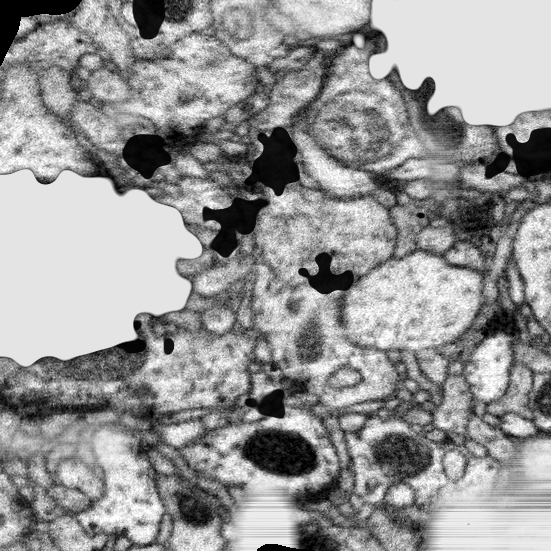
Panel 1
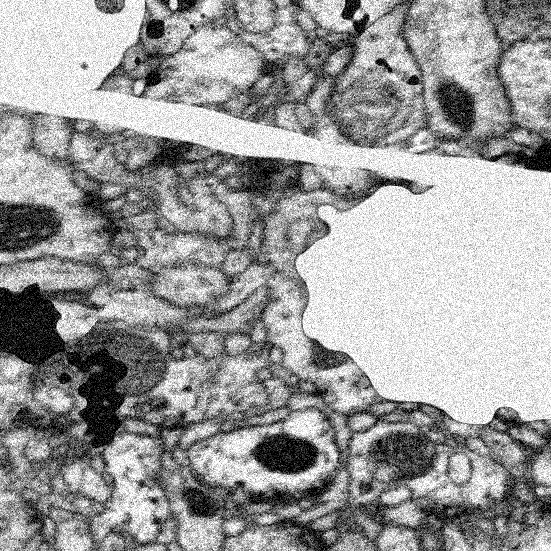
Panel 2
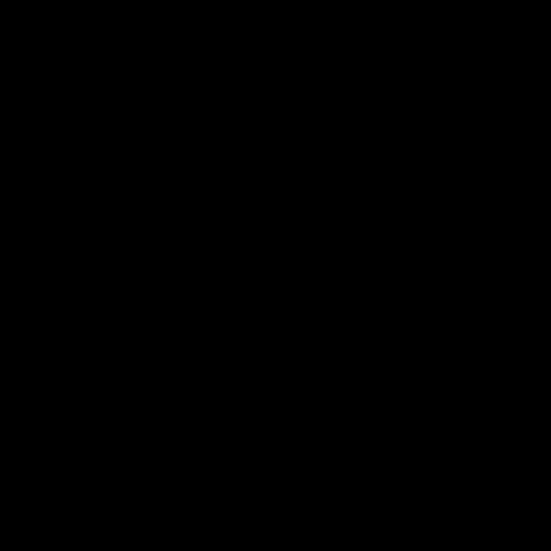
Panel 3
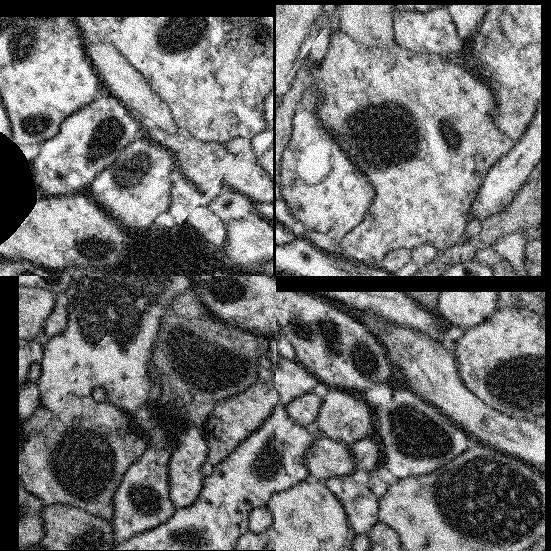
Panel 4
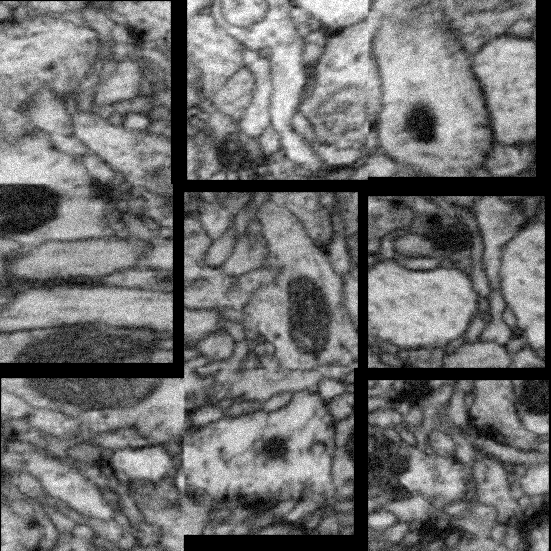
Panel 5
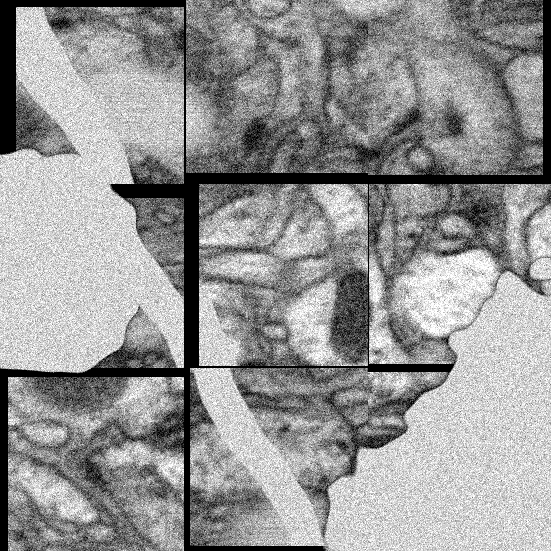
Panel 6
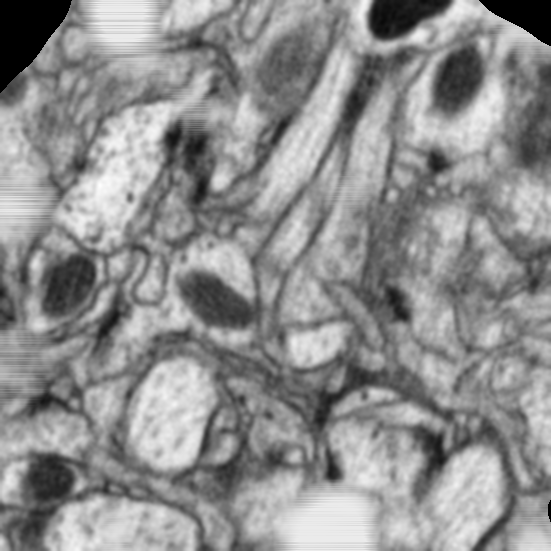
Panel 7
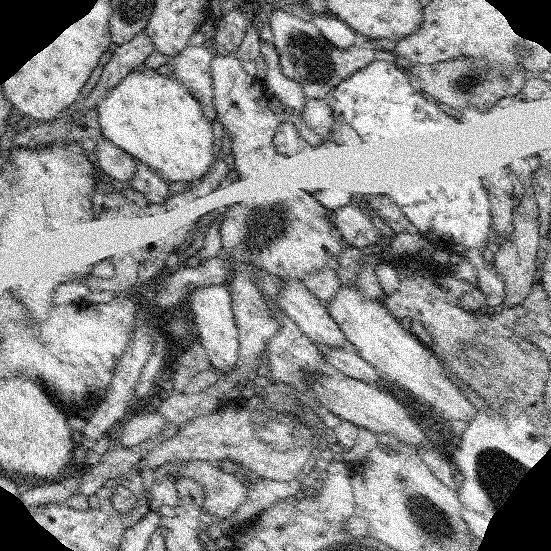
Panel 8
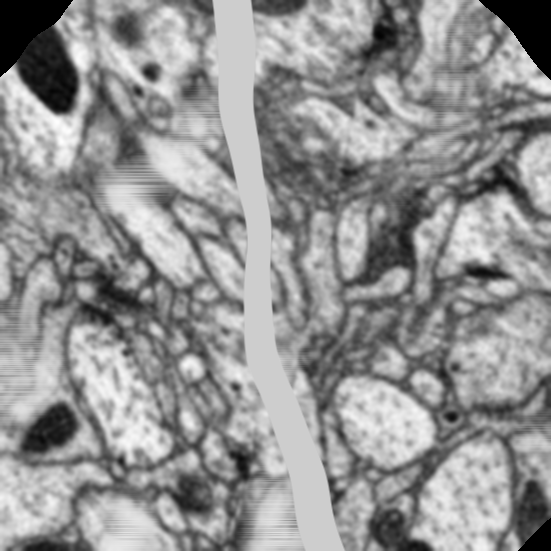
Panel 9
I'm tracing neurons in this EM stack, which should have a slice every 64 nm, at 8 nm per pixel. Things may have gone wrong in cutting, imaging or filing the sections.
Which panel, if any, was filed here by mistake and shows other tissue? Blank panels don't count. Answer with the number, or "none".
4

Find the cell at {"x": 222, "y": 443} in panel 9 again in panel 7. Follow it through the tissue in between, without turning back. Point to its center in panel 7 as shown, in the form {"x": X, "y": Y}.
{"x": 104, "y": 300}

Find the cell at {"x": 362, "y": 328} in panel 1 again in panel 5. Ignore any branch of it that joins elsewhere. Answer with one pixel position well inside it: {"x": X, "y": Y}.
{"x": 407, "y": 308}

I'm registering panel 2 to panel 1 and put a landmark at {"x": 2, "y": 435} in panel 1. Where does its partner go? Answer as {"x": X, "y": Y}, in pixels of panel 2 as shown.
{"x": 16, "y": 444}

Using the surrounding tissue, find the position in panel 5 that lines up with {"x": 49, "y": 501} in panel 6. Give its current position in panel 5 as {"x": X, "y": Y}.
{"x": 63, "y": 492}

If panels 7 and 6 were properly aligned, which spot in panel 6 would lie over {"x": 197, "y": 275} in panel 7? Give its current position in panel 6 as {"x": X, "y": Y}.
{"x": 341, "y": 343}

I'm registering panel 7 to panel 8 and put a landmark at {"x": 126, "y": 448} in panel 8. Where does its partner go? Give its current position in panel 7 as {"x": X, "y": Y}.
{"x": 456, "y": 390}

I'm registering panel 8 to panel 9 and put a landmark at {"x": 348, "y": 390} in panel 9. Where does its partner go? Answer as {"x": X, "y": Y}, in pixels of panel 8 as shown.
{"x": 194, "y": 155}

